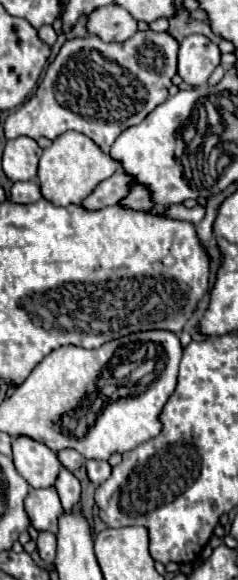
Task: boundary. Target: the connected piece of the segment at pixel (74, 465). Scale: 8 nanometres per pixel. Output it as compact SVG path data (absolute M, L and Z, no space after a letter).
M61 450L57 456L59 456L61 464L71 472L75 472L77 468L81 468L85 464L85 458L77 450Z

